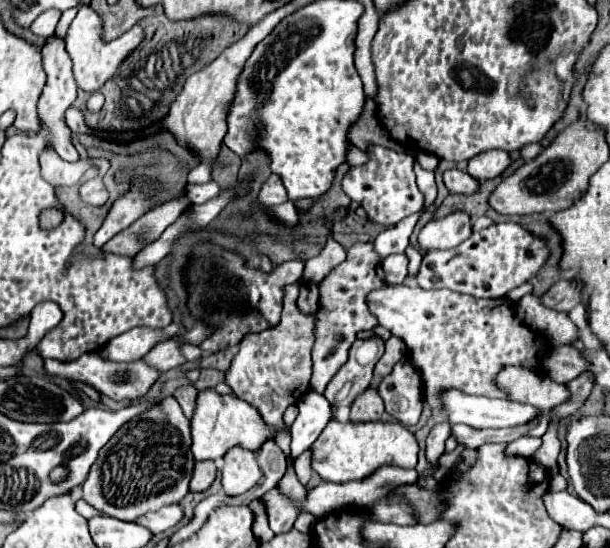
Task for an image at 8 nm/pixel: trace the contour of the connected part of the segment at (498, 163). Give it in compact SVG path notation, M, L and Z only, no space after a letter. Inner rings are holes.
M488 150L484 154L476 154L472 160L468 160L468 174L476 180L488 180L500 176L510 166L508 152L500 150Z

